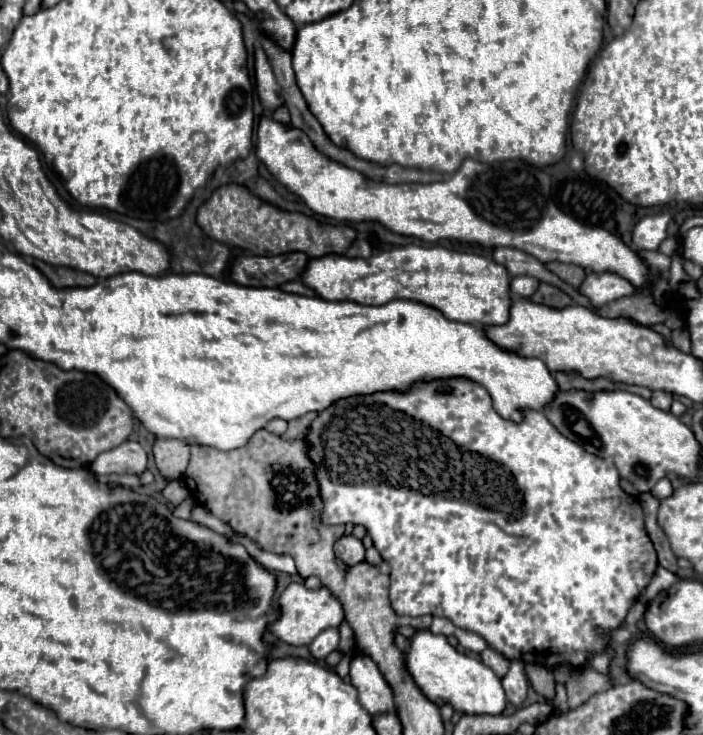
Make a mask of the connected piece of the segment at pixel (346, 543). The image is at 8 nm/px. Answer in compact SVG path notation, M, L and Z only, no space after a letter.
M344 534L342 538L338 538L336 544L334 544L334 552L348 566L354 566L354 564L358 564L358 562L364 560L364 544L354 534Z

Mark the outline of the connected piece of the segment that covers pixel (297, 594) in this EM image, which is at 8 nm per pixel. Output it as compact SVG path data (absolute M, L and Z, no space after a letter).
M294 582L282 592L278 604L282 606L282 618L272 626L272 632L282 642L288 642L294 646L310 644L320 632L332 626L340 626L344 620L342 602L326 586L320 586L318 590L310 590L302 582Z

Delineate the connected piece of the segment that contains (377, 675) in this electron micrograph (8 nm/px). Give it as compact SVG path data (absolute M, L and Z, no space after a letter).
M356 656L352 660L350 678L358 690L358 700L366 706L366 710L370 710L372 716L390 714L396 710L390 684L368 656Z

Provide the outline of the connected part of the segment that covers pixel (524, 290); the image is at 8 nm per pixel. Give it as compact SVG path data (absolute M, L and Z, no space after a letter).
M514 276L510 290L514 296L522 296L522 298L530 298L536 290L538 290L538 280L532 276Z

